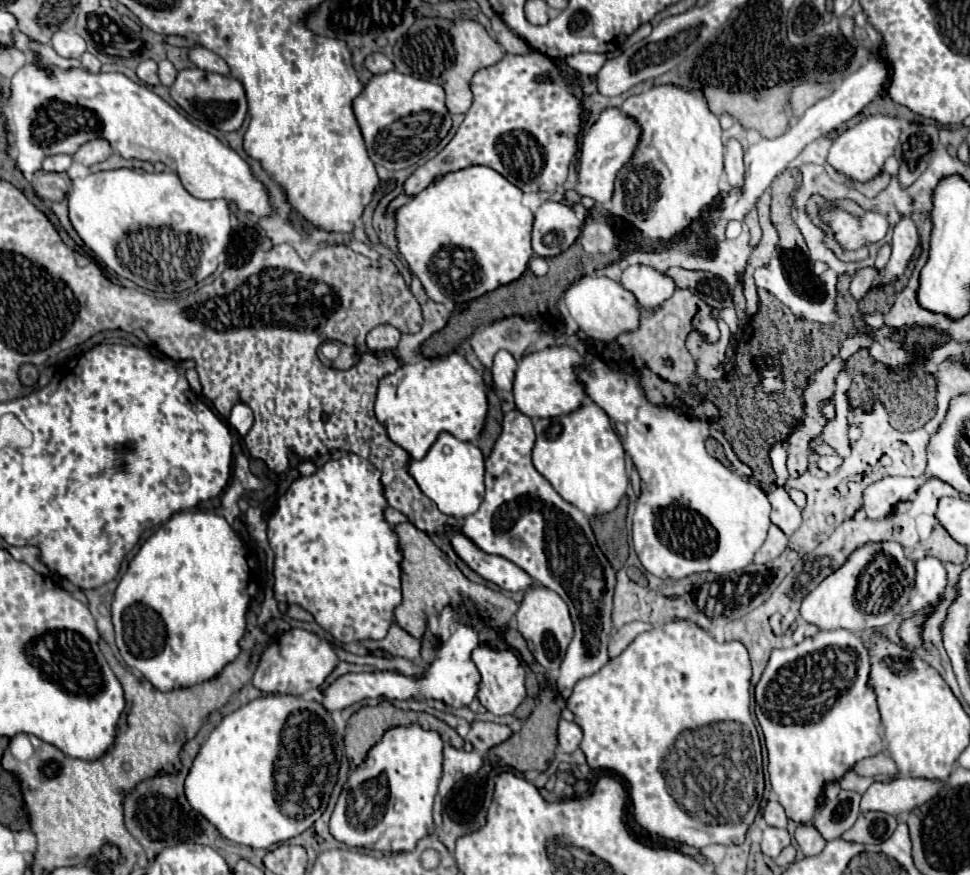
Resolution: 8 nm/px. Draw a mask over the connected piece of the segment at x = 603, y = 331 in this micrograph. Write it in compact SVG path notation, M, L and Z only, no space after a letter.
M595 274L581 276L571 286L567 286L567 290L563 292L563 300L571 318L589 338L611 342L619 334L635 330L639 326L639 308L635 308L635 296L631 296L631 292L627 292L619 282L611 278Z

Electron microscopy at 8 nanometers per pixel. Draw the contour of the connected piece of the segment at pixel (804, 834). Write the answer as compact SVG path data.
M801 824L795 830L795 840L805 856L815 856L823 850L825 838L819 834L819 830L813 824Z

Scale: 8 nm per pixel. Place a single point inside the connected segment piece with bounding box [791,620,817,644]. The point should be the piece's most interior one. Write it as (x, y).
(803, 629)

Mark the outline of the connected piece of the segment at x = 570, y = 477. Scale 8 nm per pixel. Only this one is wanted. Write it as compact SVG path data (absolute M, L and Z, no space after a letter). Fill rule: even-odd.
M585 398L577 410L565 416L547 420L539 418L535 434L533 466L551 482L563 500L577 506L587 516L607 514L617 508L629 486L626 454L621 440L611 428L609 416L595 402Z

